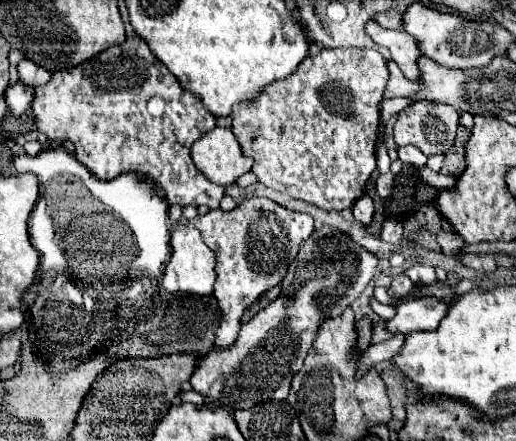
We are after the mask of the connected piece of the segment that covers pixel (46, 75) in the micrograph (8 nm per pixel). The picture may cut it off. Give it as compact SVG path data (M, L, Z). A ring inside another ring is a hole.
M24 58L18 64L18 76L20 76L20 82L26 84L26 86L42 86L50 80L52 74L48 70L44 70L42 66L34 64L32 60Z

